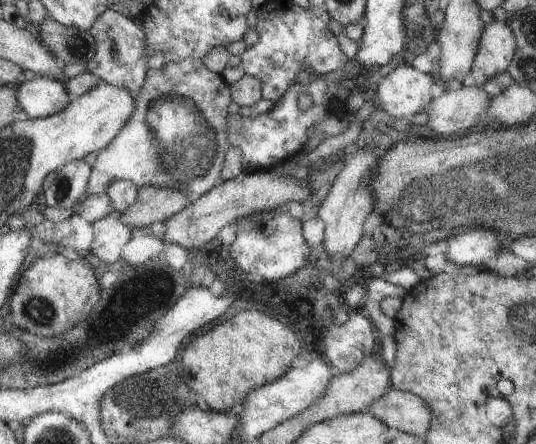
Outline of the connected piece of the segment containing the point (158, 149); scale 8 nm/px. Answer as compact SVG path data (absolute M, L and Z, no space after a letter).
M193 58L167 62L158 69L151 68L146 71L143 85L134 101L134 108L123 127L97 152L77 201L81 202L87 196L103 193L115 180L129 180L138 188L149 184L159 186L163 181L173 182L187 195L189 201L197 199L209 188L220 183L219 171L229 147L224 132L224 119L230 102L230 86L220 74L209 71L201 60Z

